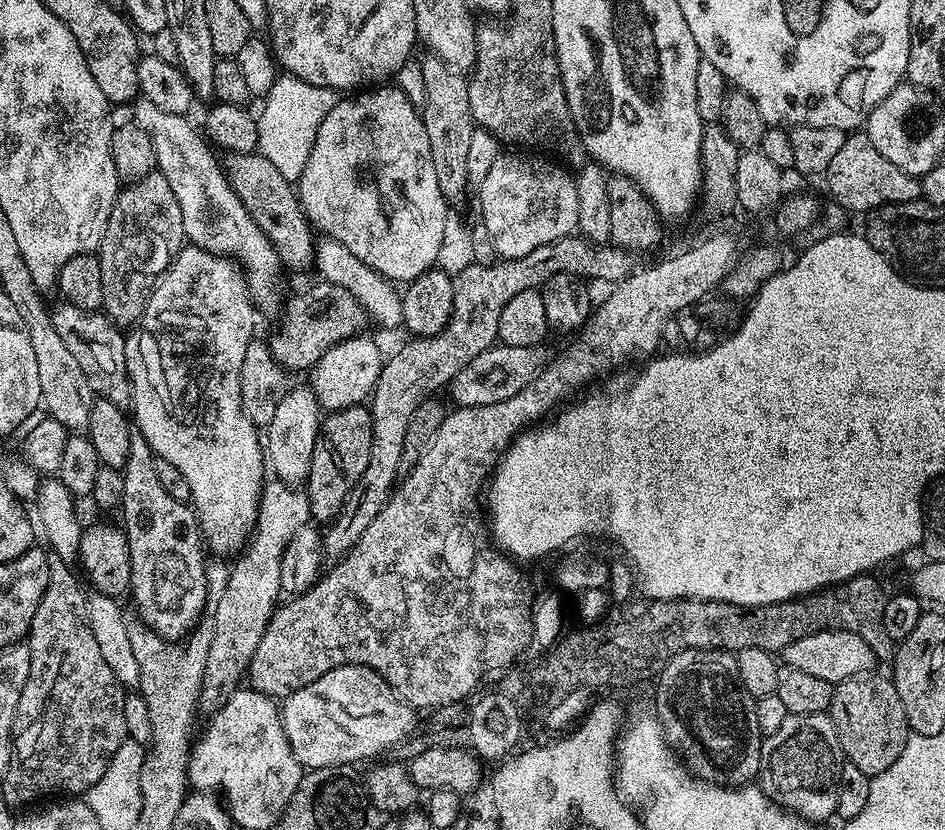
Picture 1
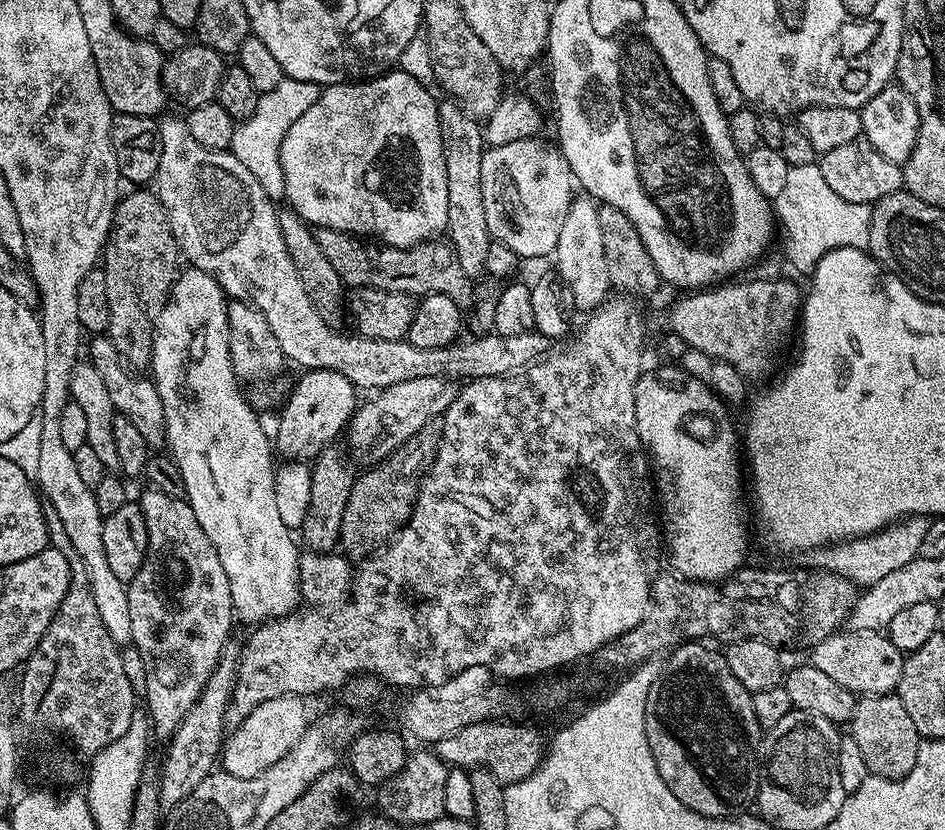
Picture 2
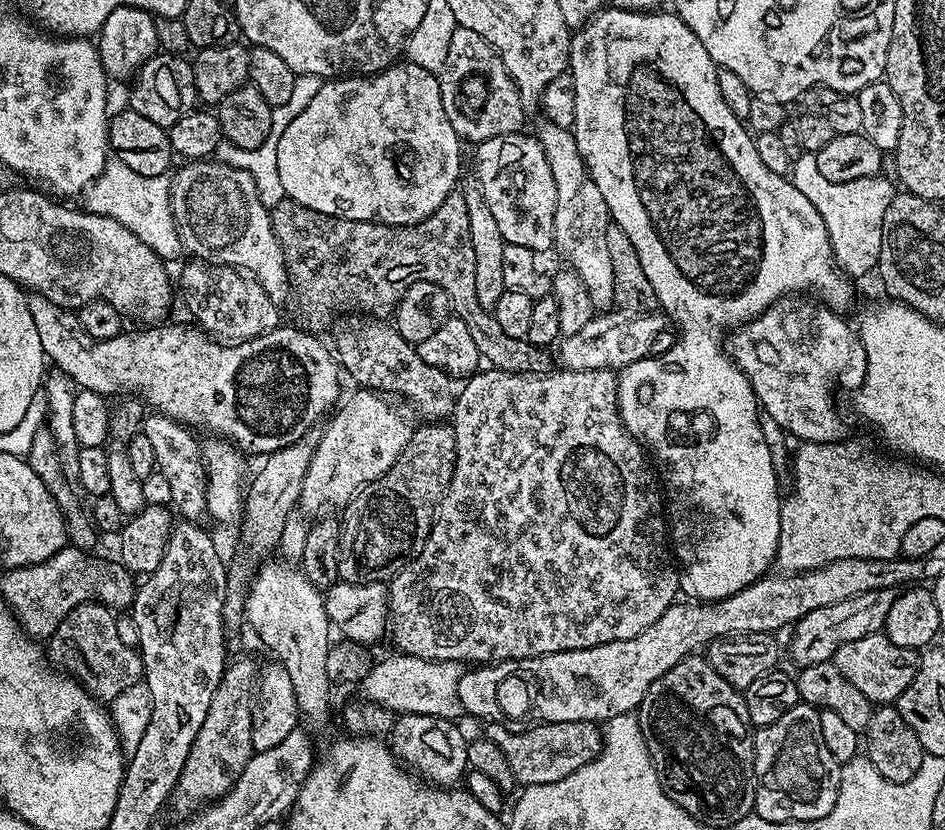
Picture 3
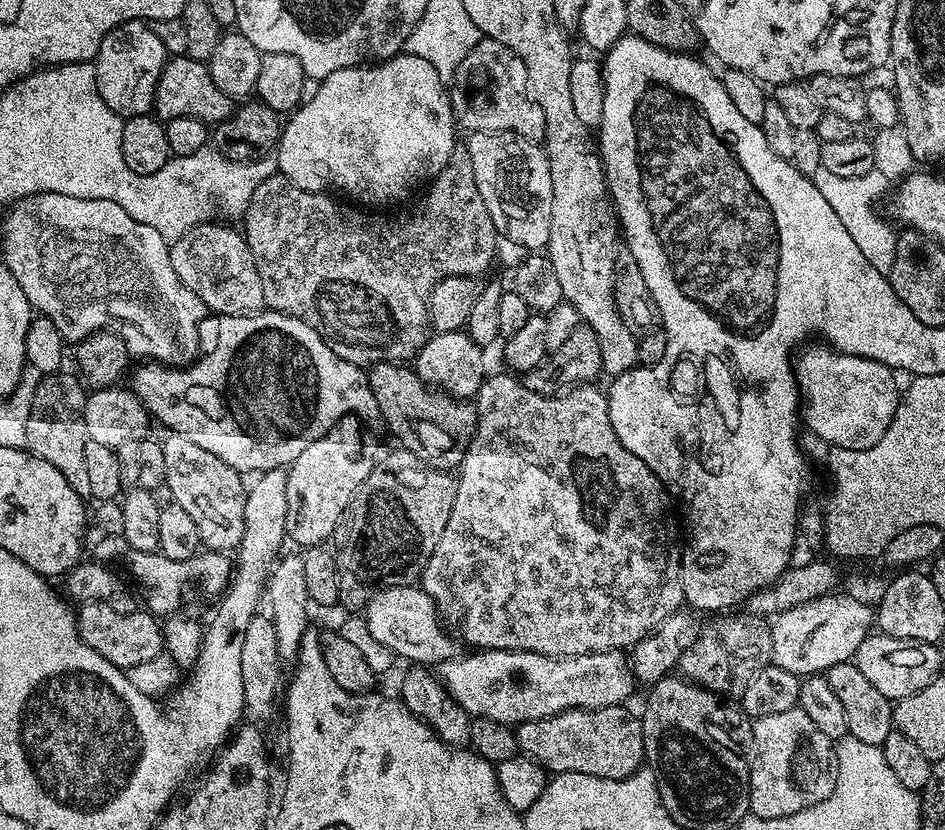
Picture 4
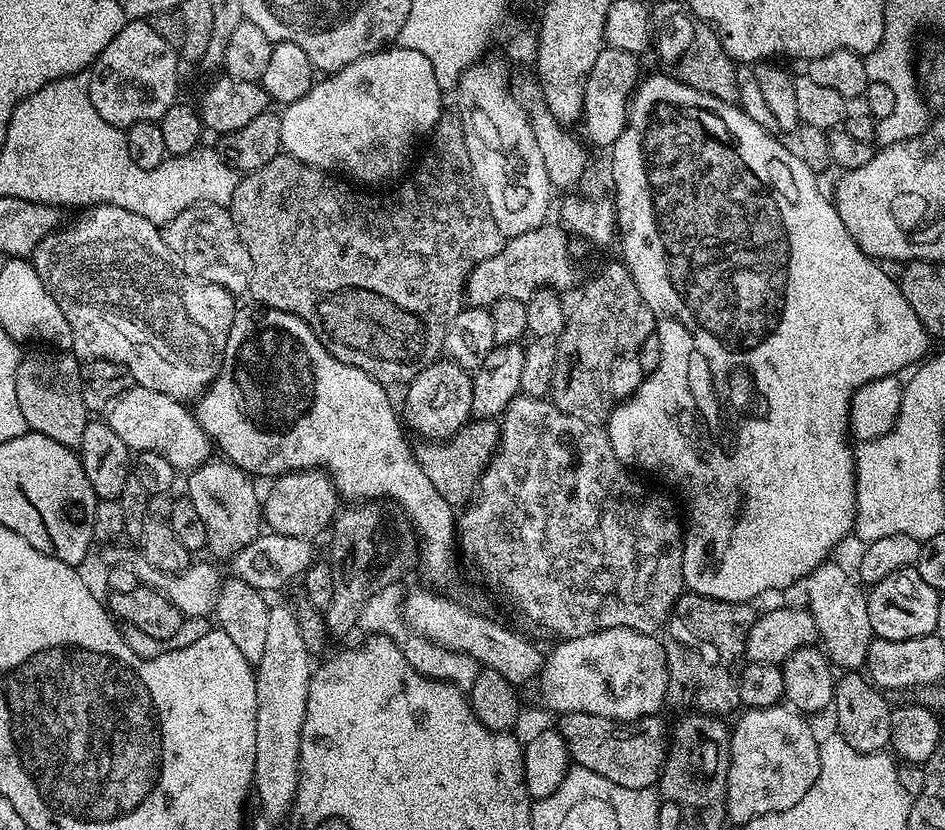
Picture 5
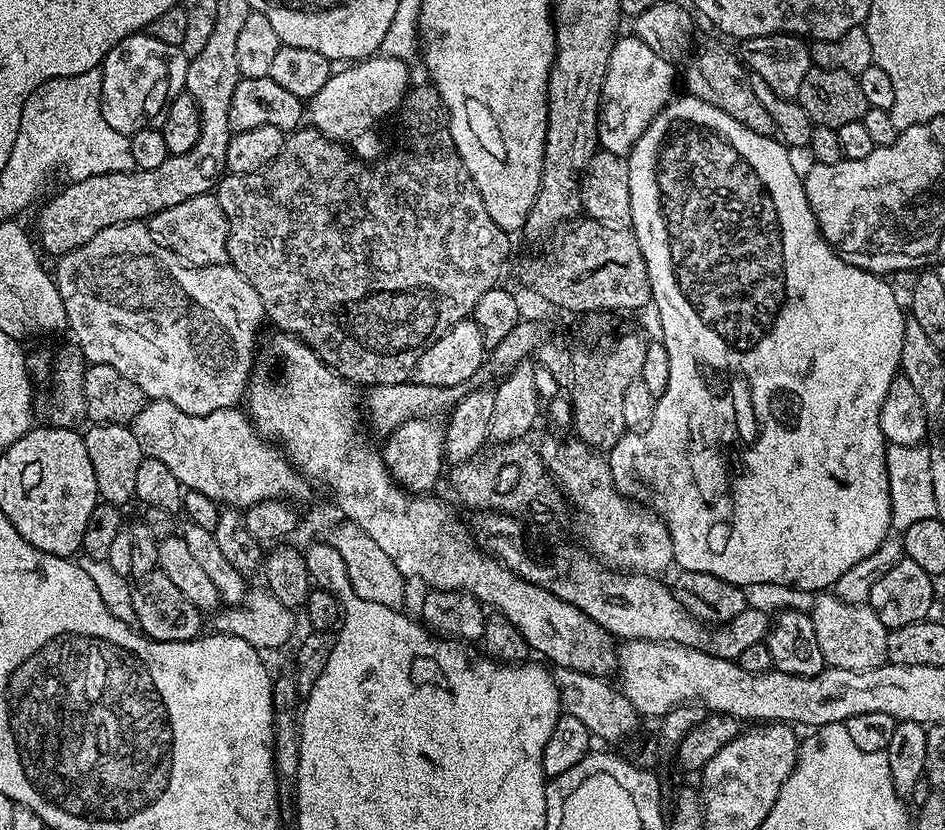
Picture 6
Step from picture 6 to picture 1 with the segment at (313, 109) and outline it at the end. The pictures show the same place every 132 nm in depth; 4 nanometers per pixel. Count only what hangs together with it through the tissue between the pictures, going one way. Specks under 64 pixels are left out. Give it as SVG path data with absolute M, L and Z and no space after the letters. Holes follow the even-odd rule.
M376 86L371 90L360 90L355 94L348 94L345 98L337 99L336 105L322 118L322 126L318 126L318 134L312 143L310 156L306 158L306 164L298 181L298 195L300 204L304 207L304 215L308 217L313 229L321 228L323 235L329 240L342 242L354 258L358 258L366 266L370 266L386 280L393 282L411 282L416 276L428 271L437 263L440 256L440 247L444 244L444 231L448 228L449 201L444 199L442 190L438 190L438 178L434 175L434 162L430 158L430 138L426 138L426 126L423 115L402 94L402 90L395 86Z

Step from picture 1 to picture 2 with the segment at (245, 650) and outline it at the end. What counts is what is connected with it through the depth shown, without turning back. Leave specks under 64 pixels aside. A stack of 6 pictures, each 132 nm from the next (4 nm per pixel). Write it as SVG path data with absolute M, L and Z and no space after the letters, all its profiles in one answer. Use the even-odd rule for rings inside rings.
M225 651L218 666L214 666L214 674L210 674L210 682L202 690L198 702L190 706L186 718L178 726L178 730L167 741L168 753L164 756L164 765L158 768L160 781L160 807L164 810L177 808L201 782L211 776L222 756L222 745L226 739L226 710L232 701L236 685L237 653ZM225 731L225 732L224 732ZM216 764L216 765L215 765Z

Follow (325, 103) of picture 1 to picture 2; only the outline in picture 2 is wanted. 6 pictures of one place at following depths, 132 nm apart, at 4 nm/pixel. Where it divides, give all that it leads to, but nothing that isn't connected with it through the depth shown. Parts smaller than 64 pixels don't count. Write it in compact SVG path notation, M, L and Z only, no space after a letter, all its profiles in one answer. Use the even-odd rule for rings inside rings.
M284 79L274 86L274 90L260 93L260 101L250 114L250 118L239 121L234 130L231 151L237 156L246 158L248 169L258 178L262 190L266 190L268 197L273 202L280 202L285 199L284 191L286 190L286 178L282 170L280 161L280 147L294 122L318 102L322 88L321 85L310 82L309 80L290 80Z

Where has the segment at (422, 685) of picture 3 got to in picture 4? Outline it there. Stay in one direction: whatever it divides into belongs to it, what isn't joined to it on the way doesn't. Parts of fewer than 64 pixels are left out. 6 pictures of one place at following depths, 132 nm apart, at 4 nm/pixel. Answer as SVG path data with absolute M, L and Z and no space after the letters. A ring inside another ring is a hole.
M478 650L472 655L453 658L439 665L438 675L448 693L461 704L469 717L494 720L515 726L538 718L553 716L571 708L605 708L624 704L638 688L638 680L629 657L623 651L591 652L581 656L543 656L533 652L498 652Z

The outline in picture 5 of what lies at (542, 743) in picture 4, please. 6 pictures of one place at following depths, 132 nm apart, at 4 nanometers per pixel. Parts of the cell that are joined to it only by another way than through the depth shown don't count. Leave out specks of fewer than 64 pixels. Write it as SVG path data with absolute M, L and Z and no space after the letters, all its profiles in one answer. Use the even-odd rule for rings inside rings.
M565 712L559 717L558 730L562 738L566 738L573 765L594 770L594 774L602 774L602 778L610 778L610 782L618 782L618 786L626 786L630 790L655 789L660 783L660 772L664 769L664 759L668 756L670 739L669 725L664 725L660 719L659 715L654 715L637 720L611 720L585 712Z

